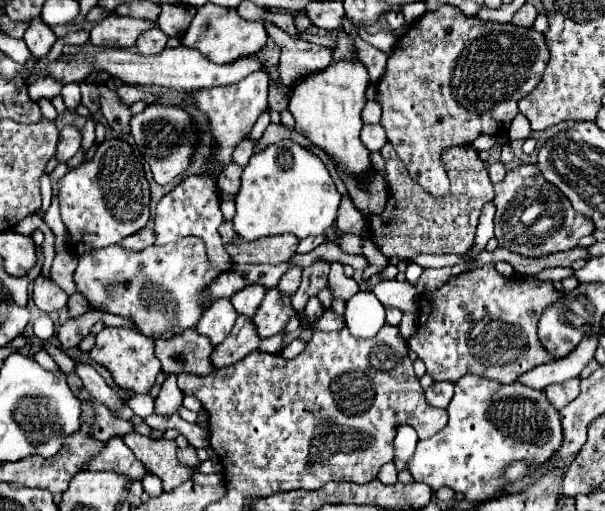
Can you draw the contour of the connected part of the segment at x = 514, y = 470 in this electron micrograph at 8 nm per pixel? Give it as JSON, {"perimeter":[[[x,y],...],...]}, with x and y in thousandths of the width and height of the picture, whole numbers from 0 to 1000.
{"perimeter":[[[855,902],[855,906],[845,906],[845,910],[838,914],[835,937],[838,937],[838,941],[851,941],[851,937],[861,937],[868,926],[871,926],[871,914],[868,914],[861,902]]]}

